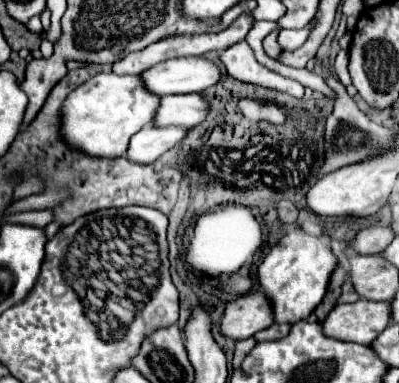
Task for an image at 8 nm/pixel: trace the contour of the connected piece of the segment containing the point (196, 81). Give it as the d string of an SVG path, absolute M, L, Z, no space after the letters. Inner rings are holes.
M203 56L173 58L141 72L141 80L155 96L203 92L219 80L219 68Z

